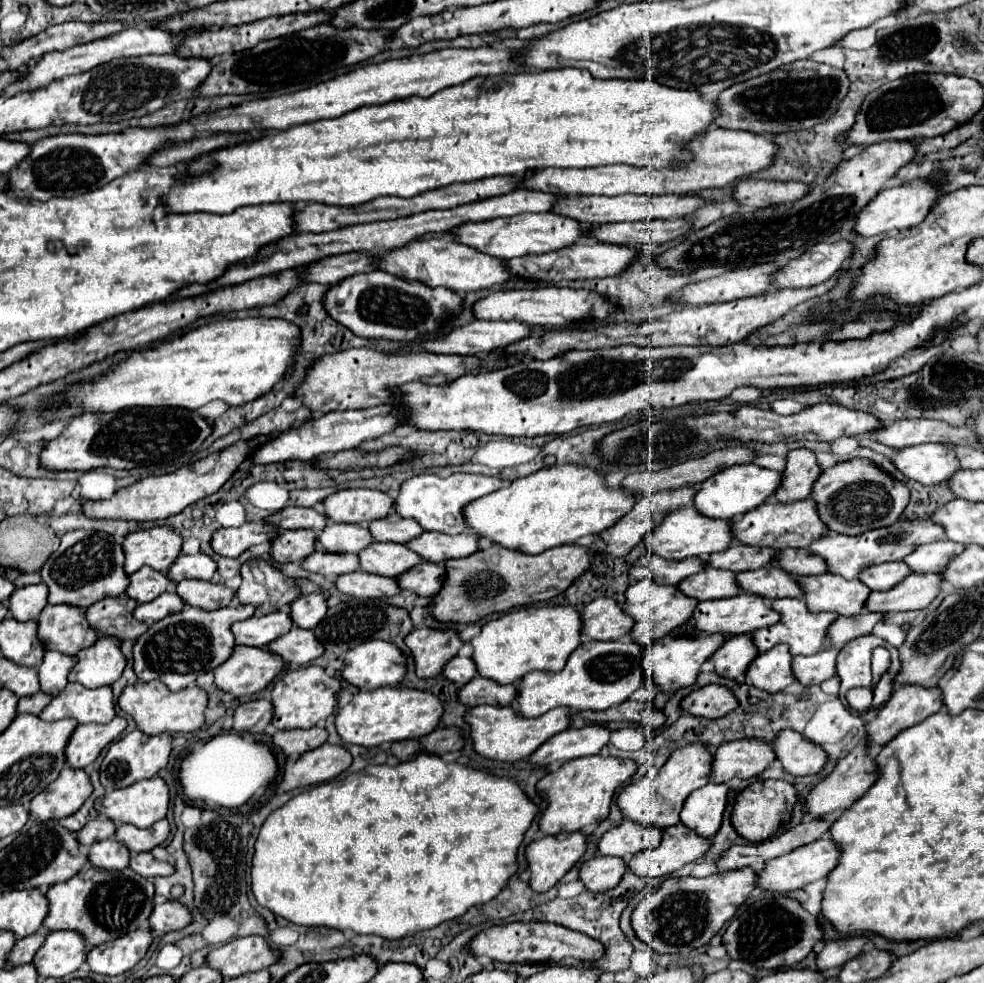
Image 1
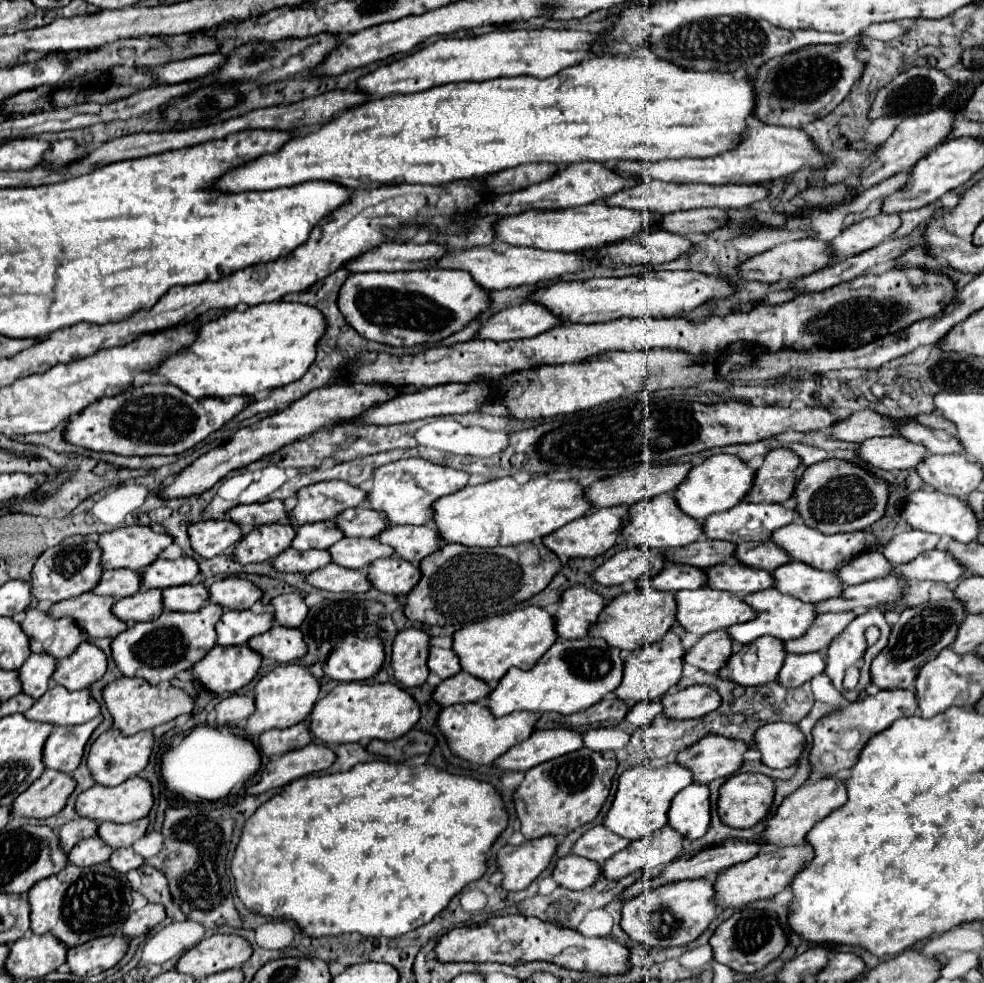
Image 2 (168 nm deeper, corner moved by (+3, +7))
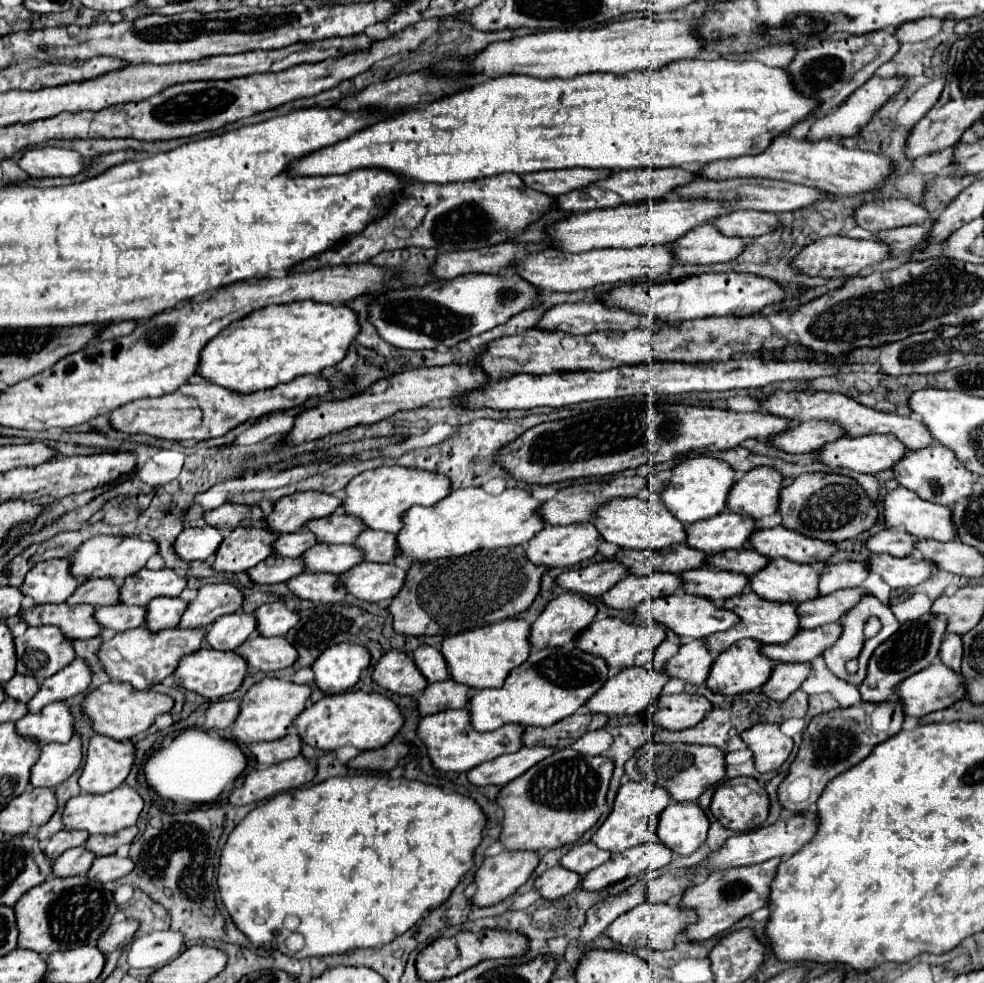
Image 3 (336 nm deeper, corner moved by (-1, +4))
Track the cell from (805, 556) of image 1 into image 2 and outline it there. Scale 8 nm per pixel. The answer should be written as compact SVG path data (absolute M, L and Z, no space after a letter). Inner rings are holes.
M741 542L737 544L735 556L747 566L763 568L767 572L773 572L791 560L789 554L773 542Z

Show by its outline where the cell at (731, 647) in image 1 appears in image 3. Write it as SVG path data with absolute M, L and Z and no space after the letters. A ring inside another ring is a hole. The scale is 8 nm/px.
M701 639L679 647L679 653L665 661L663 673L671 679L683 679L691 685L705 683L713 665L713 655Z

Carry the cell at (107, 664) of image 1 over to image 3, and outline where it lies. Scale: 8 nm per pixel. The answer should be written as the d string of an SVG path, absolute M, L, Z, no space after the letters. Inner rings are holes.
M77 657L73 659L73 663L69 663L69 667L63 667L61 671L57 671L57 675L51 675L49 679L43 681L37 695L29 699L27 711L37 713L49 703L65 701L69 697L85 693L89 683L91 683L91 671L85 665L85 661Z

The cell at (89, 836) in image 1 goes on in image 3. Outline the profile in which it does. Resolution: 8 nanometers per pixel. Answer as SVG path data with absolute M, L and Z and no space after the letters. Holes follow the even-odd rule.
M63 829L63 831L55 833L55 835L49 839L49 843L47 843L47 847L45 847L45 857L47 857L49 861L55 861L63 851L67 851L67 849L71 849L71 847L85 845L87 837L89 837L87 831L67 831L67 829Z

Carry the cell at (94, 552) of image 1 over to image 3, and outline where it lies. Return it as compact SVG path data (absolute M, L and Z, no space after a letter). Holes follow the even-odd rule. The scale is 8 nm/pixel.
M53 559L37 563L23 581L21 593L35 603L63 603L83 583L69 573L67 559Z

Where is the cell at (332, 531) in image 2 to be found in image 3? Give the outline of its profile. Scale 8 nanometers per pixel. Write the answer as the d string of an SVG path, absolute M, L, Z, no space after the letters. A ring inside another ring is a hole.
M297 531L289 535L279 535L273 541L273 551L281 557L297 557L305 553L309 547L313 547L317 541L309 531Z

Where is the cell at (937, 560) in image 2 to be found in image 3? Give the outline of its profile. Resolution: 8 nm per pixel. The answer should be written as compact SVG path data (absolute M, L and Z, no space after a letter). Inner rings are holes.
M871 555L867 559L867 567L871 573L881 575L881 579L891 587L915 587L923 579L931 575L935 569L933 563L925 559L915 559L913 555L907 557L891 557L891 555Z

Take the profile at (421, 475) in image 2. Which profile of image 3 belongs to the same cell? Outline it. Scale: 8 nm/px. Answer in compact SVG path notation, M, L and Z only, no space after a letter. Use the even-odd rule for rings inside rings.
M379 467L355 475L345 487L343 509L347 515L359 517L365 527L397 533L401 529L401 513L413 505L433 505L449 495L449 479L437 473L405 467Z

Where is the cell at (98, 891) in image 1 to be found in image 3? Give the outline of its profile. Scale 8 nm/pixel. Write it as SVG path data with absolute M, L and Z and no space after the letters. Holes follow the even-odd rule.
M49 877L43 885L29 889L13 907L19 927L19 949L31 949L39 955L67 951L79 945L95 945L117 913L113 893L101 883L81 877Z

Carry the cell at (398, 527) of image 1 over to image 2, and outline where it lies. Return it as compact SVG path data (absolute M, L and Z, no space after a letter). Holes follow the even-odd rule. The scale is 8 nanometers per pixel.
M361 504L361 508L349 508L341 512L335 522L337 526L341 526L345 536L357 538L375 538L379 536L375 532L383 532L389 526L389 522L385 520L385 512L373 512L373 508L369 508L367 504Z

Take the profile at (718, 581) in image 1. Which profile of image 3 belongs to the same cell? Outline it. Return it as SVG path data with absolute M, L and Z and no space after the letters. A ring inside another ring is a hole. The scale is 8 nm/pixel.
M653 573L649 577L627 575L611 591L605 591L599 601L611 609L637 609L643 601L679 591L681 585L681 579L673 573Z

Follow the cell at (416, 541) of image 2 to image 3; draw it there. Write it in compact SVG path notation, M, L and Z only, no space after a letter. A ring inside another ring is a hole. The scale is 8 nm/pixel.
M365 529L353 543L363 551L365 561L379 561L379 563L389 563L397 555L397 543L393 533L385 531L373 531Z

